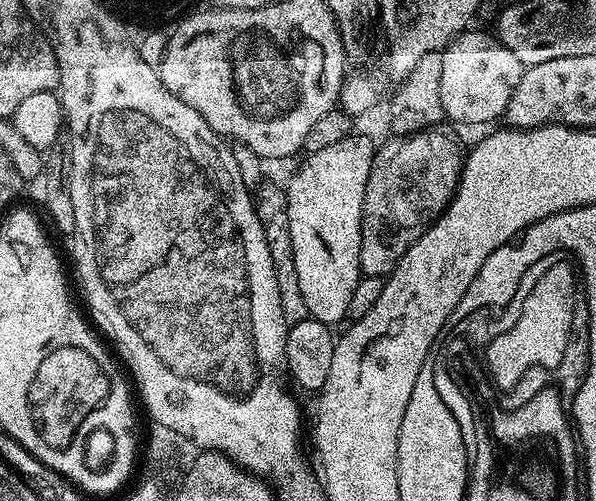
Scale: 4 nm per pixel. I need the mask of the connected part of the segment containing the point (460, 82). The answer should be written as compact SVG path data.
M464 31L442 50L443 58L441 59L441 107L443 108L443 116L449 122L456 121L459 125L487 125L490 121L495 121L506 114L509 107L509 99L513 99L513 91L517 91L517 83L521 83L521 75L524 71L524 66L521 59L517 59L517 55L513 55L513 51L509 47L505 47L499 42L490 32L487 33L471 33L472 31Z

